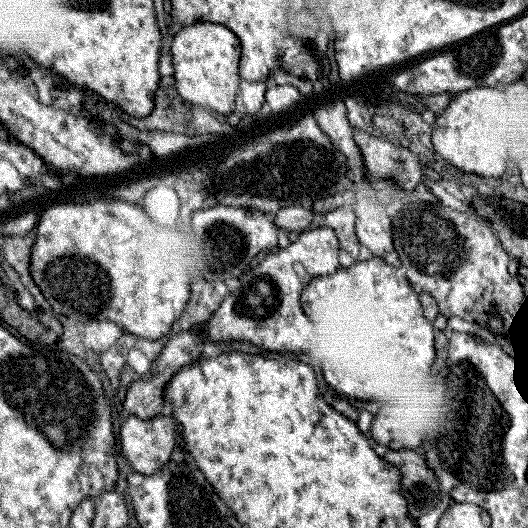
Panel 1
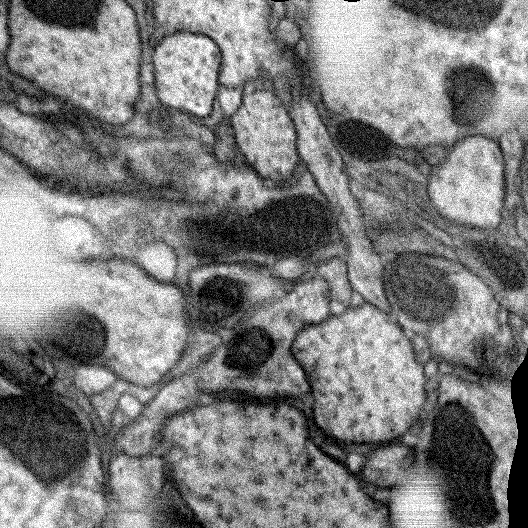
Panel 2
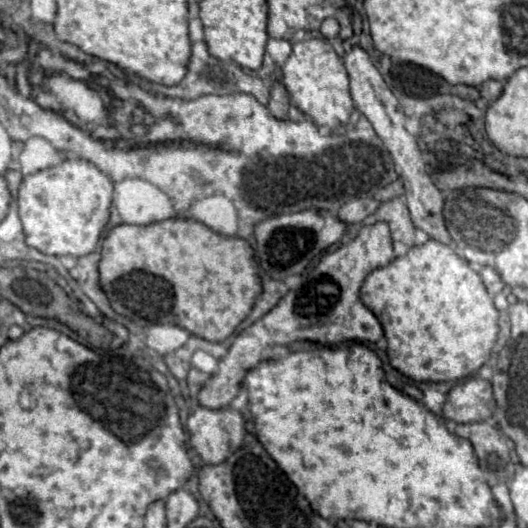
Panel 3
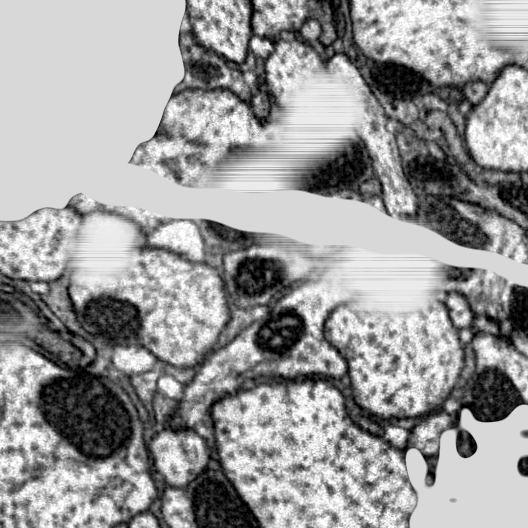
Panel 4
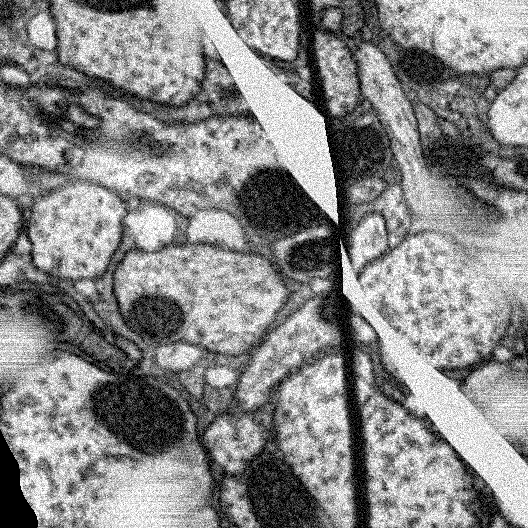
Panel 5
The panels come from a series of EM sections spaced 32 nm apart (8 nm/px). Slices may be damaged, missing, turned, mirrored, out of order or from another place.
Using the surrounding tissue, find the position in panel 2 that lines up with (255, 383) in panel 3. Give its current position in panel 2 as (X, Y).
(180, 431)

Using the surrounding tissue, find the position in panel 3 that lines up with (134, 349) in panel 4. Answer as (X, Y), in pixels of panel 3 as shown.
(168, 327)

